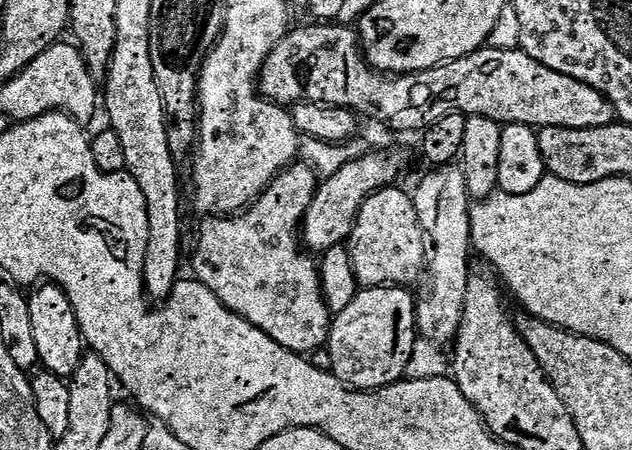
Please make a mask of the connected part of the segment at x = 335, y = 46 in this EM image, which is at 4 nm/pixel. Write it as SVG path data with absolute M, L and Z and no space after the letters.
M312 22L310 24L312 25L310 25L309 28L293 27L282 38L282 42L278 42L274 46L274 50L270 50L270 54L260 68L260 75L258 77L258 91L265 100L270 100L272 103L281 106L291 106L301 102L307 102L310 104L333 104L339 108L351 108L353 112L359 114L361 117L373 116L378 123L385 124L386 127L393 128L396 132L417 131L416 133L419 133L434 122L438 122L438 118L442 118L451 112L463 112L467 117L485 116L487 120L494 120L501 126L506 124L525 124L526 126L530 126L537 130L541 128L573 128L574 130L586 130L587 128L606 126L616 120L616 111L612 108L612 103L610 103L598 90L594 90L594 86L586 86L586 82L578 82L578 78L570 78L558 70L550 70L550 66L542 66L542 62L534 62L534 58L530 58L530 54L520 51L519 47L512 49L494 49L485 46L479 48L474 54L463 56L457 60L448 60L445 64L439 64L433 68L409 70L403 74L385 74L376 71L375 68L371 68L367 60L365 60L358 39L358 32L355 27L345 26L339 22Z

